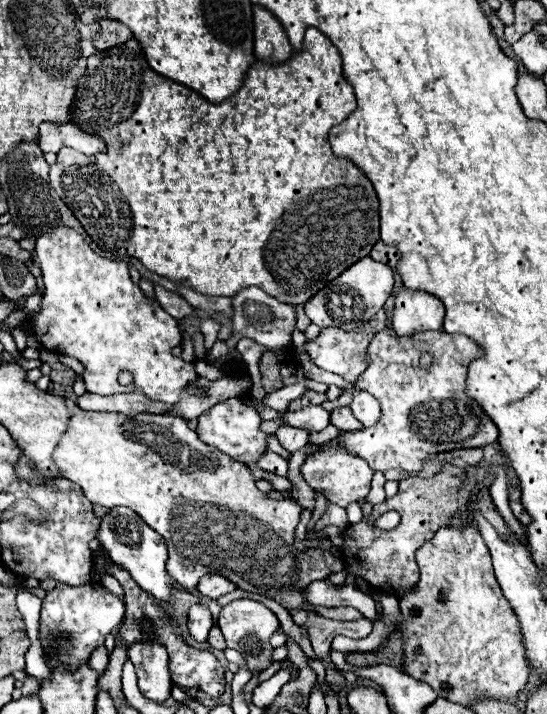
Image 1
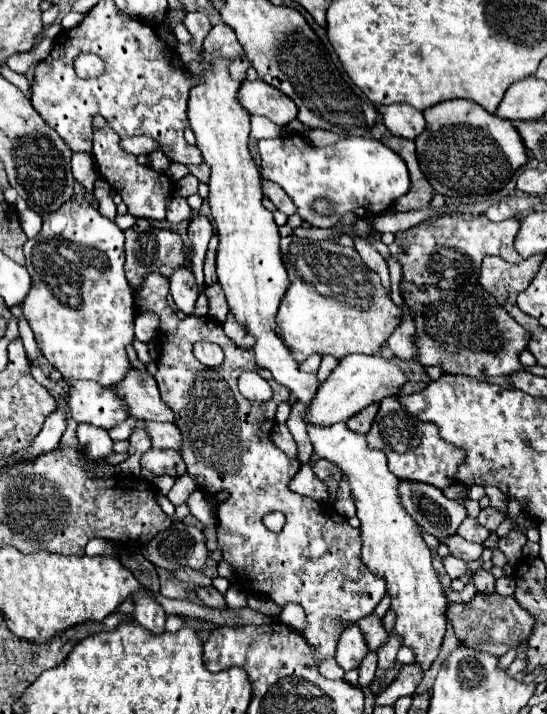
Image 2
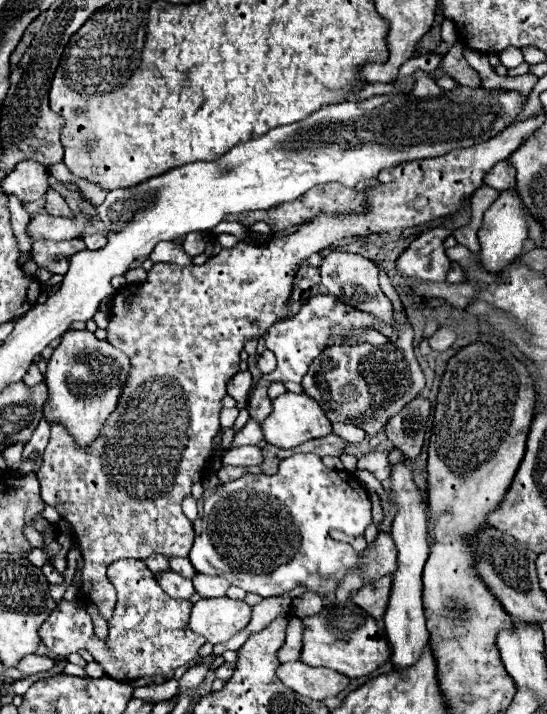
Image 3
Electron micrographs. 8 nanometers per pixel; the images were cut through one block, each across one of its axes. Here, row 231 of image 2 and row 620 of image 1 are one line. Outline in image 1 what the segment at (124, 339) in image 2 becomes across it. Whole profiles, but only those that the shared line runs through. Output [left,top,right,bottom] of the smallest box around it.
[40,584,124,670]

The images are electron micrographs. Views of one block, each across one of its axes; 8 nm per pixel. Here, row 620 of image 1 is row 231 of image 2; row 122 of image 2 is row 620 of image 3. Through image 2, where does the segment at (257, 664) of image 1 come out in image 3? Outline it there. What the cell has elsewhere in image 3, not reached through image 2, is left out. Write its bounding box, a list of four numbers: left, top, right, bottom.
[190,598,250,644]

